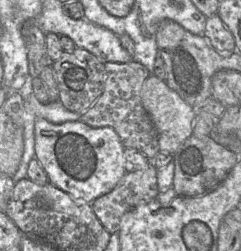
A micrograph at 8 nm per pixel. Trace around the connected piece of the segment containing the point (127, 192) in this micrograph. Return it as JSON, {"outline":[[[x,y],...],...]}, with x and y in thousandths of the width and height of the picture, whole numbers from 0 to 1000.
{"outline":[[[635,645],[564,685],[527,685],[452,769],[394,793],[382,837],[452,932],[490,928],[502,869],[568,821],[651,789],[651,673]]]}

